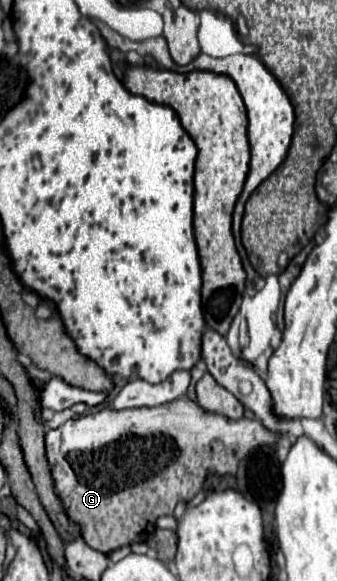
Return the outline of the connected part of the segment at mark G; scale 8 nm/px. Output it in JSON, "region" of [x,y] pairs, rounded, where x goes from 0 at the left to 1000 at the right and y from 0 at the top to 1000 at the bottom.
{"region":[[[608,642],[585,659],[585,694],[561,683],[537,683],[472,701],[359,707],[312,697],[288,711],[205,721],[181,735],[139,742],[134,766],[139,790],[151,793],[151,814],[163,821],[163,845],[175,849],[199,886],[240,904],[252,935],[270,945],[323,955],[365,938],[436,931],[460,917],[466,890],[513,886],[513,876],[531,862],[573,859],[620,818],[697,818],[715,790],[733,787],[751,773],[780,766],[816,769],[834,749],[780,735],[780,728],[763,721],[727,721],[721,707],[727,701],[709,694],[709,687],[656,666],[626,649],[626,642]]]}

